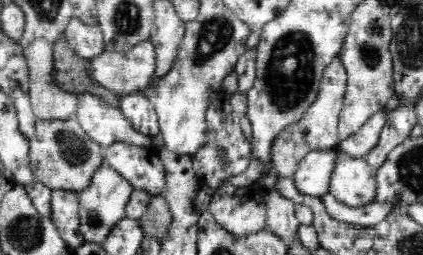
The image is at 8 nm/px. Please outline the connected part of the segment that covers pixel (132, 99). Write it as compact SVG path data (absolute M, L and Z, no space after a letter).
M141 92L121 98L120 108L123 109L123 114L139 134L149 136L151 139L159 136L159 119L150 104L144 100Z

